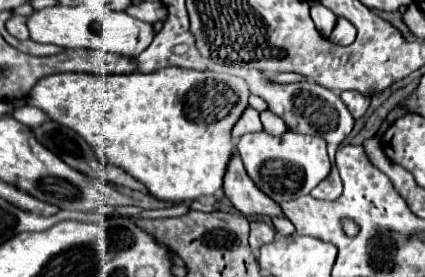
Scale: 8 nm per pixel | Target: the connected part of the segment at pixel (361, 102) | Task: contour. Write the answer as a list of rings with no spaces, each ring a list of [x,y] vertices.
[[[343,91],[343,93],[341,93],[341,99],[345,99],[347,107],[351,107],[351,113],[353,113],[355,119],[359,119],[359,117],[367,111],[369,101],[371,101],[371,97],[359,95],[359,93],[355,93],[355,91]]]

